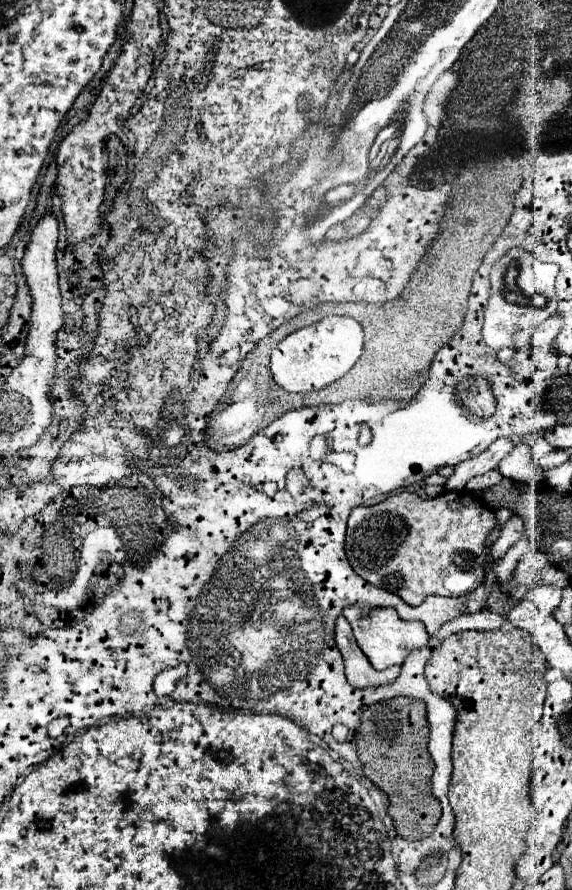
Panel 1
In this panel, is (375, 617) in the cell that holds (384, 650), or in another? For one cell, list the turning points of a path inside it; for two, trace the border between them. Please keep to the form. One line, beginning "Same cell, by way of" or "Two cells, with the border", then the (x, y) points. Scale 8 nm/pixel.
Same cell, by way of (374, 634)

